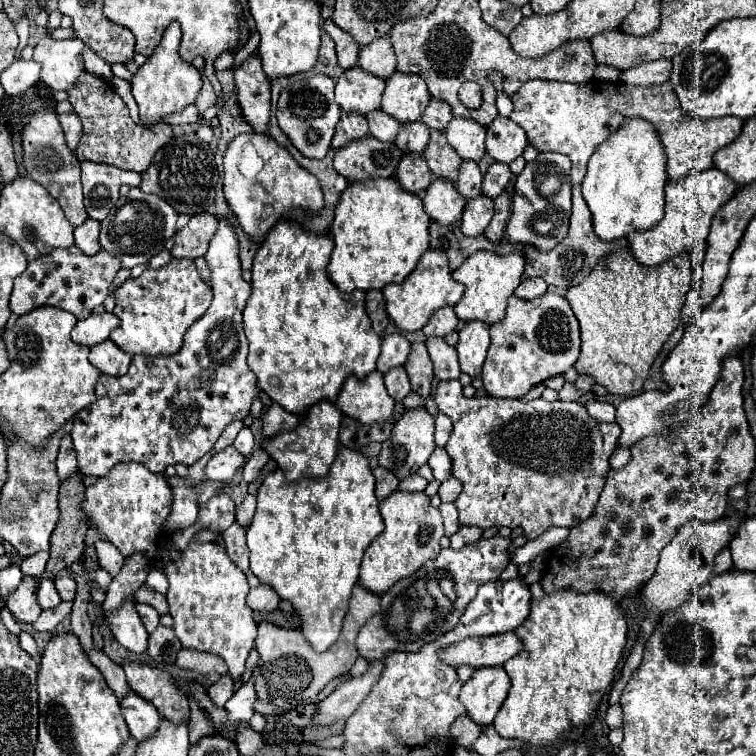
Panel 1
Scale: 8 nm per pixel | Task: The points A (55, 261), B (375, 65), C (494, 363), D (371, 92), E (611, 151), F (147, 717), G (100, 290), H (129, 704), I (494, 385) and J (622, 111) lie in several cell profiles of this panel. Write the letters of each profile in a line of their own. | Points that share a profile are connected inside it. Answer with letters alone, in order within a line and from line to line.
A G
B
C I
D
E
F H
J

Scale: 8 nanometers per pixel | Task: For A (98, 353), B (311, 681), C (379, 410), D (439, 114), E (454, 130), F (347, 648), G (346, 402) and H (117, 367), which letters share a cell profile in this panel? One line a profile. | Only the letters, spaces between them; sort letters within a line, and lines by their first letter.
A H
B F
C G
D
E

